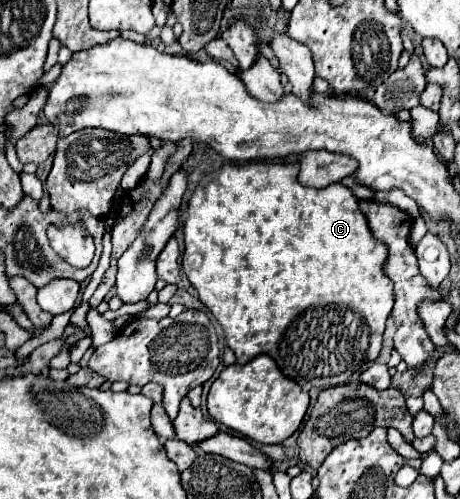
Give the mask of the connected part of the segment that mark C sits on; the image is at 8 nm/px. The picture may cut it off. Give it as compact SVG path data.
M248 163L248 165L224 165L208 175L204 175L194 189L190 201L188 201L188 217L184 223L184 253L182 253L182 269L192 283L192 287L198 291L198 299L210 309L210 313L218 319L218 323L224 329L226 341L230 349L236 353L236 363L244 365L256 355L270 355L280 371L296 381L304 391L310 391L312 387L334 387L340 383L350 381L350 377L360 371L368 361L374 361L380 353L382 345L382 333L386 319L394 307L394 293L392 283L384 273L384 265L388 259L388 247L380 243L366 221L366 215L358 207L358 199L352 195L348 187L342 183L332 183L324 189L304 187L298 181L298 163Z

